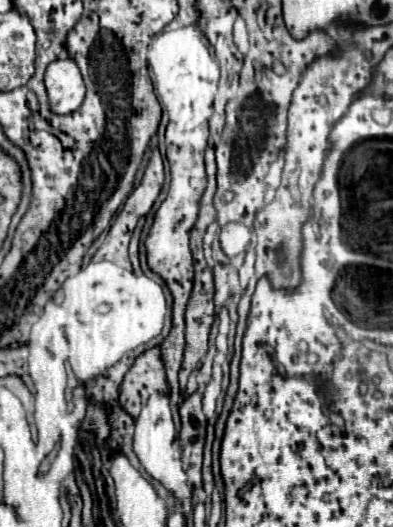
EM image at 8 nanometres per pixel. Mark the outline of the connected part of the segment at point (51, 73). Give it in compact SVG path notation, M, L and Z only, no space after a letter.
M70 57L48 65L44 73L44 83L52 113L66 115L82 105L86 89L78 65Z

